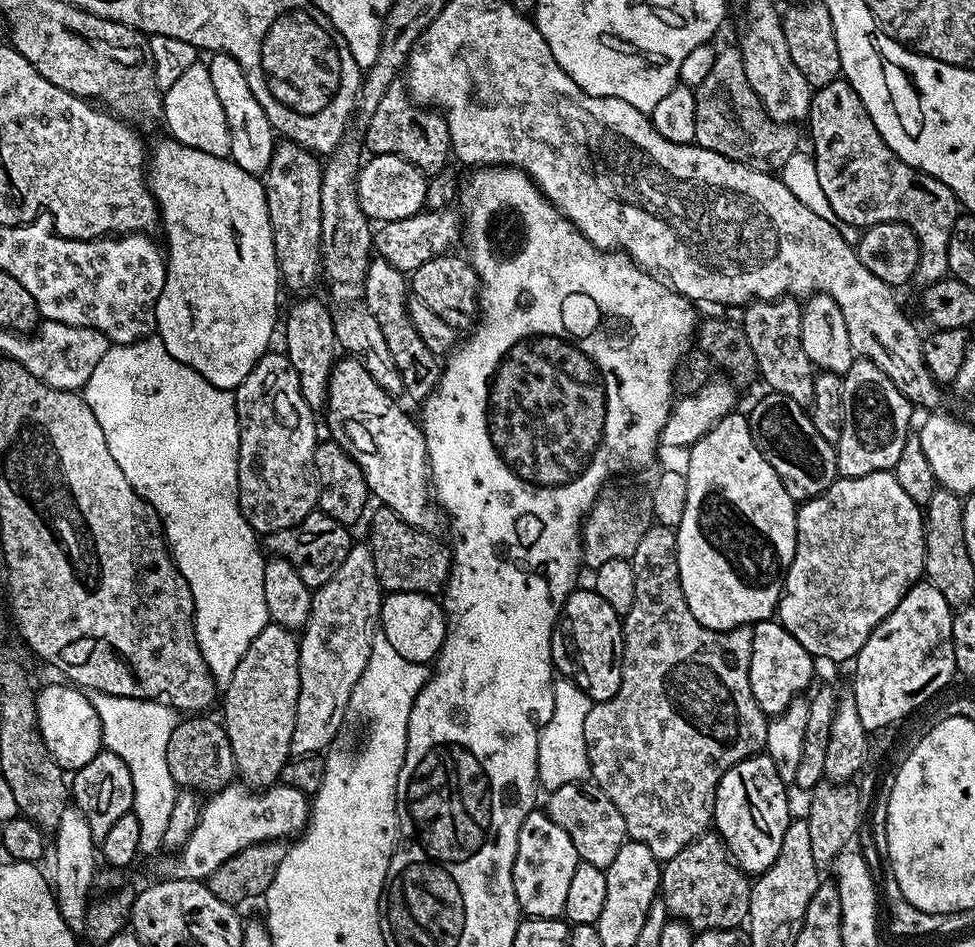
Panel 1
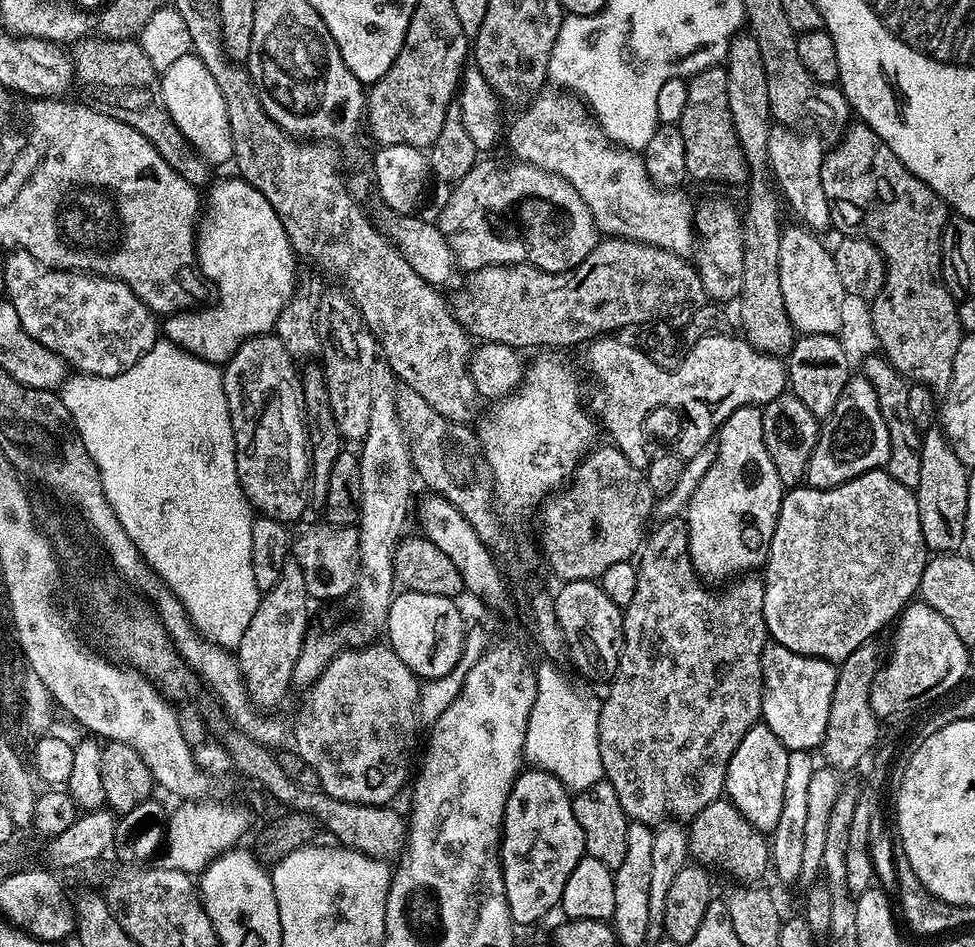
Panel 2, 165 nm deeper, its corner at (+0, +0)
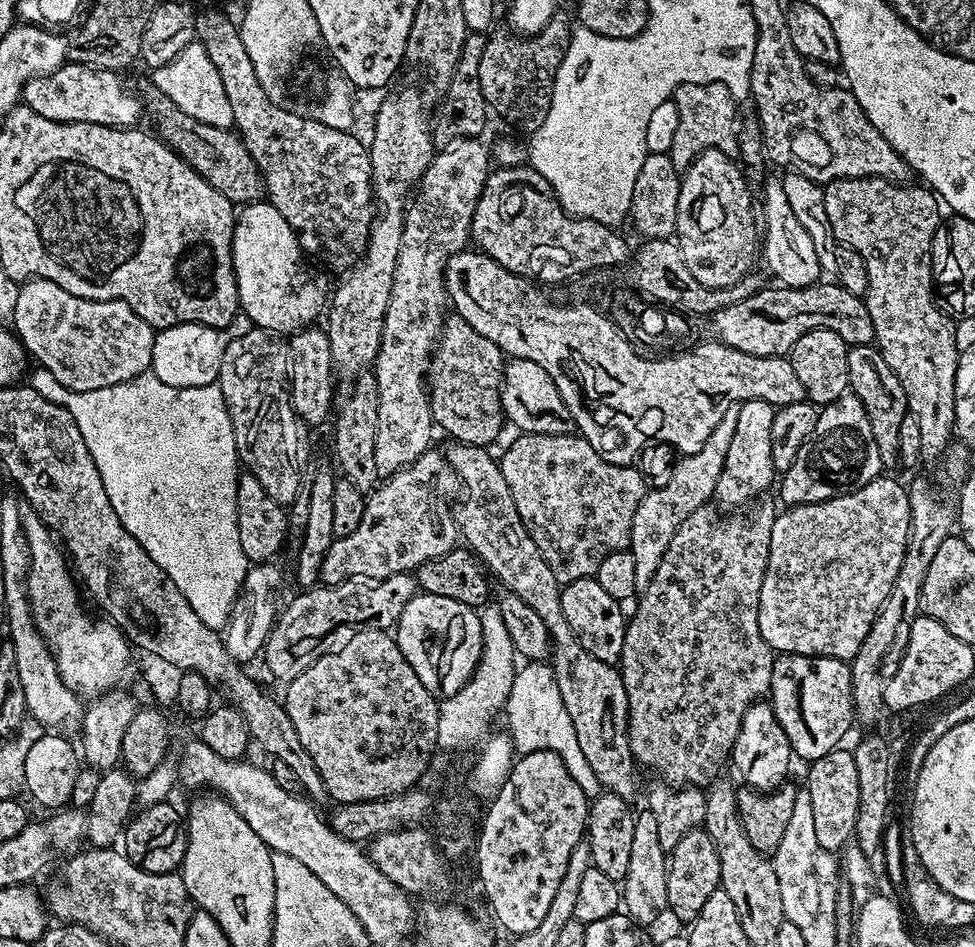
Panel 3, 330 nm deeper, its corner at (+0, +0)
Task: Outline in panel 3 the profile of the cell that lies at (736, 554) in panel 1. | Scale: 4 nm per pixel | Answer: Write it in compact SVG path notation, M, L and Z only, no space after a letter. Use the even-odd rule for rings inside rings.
M745 400L740 405L738 427L734 429L730 450L726 450L726 466L718 478L715 494L717 501L721 500L724 504L747 505L767 493L764 491L771 486L772 476L777 475L774 462L770 458L770 430L775 413L776 408L765 400Z

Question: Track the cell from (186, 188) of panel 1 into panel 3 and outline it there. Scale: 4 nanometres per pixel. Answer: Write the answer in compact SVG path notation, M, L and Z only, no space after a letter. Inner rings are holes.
M253 202L243 205L236 217L236 225L232 231L232 269L236 275L240 312L248 315L255 327L265 330L299 330L311 325L316 315L323 313L326 308L326 292L316 281L316 276L308 268L300 268L302 253L300 243L290 230L290 222L278 214L274 205L267 202Z

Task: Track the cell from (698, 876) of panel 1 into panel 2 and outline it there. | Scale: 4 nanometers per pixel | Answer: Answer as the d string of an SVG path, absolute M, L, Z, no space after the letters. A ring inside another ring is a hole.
M721 798L710 802L706 810L693 816L686 828L688 834L688 854L693 861L713 869L721 868L728 876L740 880L741 885L752 886L764 871L770 868L770 844L762 833L750 823L732 804Z

